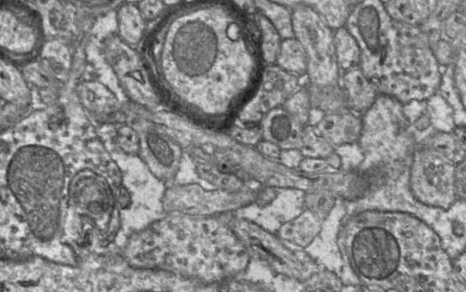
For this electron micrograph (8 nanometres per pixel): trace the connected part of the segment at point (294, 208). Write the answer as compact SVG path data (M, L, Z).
M278 188L276 197L270 203L260 205L254 202L232 213L234 217L243 217L275 235L284 223L305 211L305 196L306 193L300 189Z

